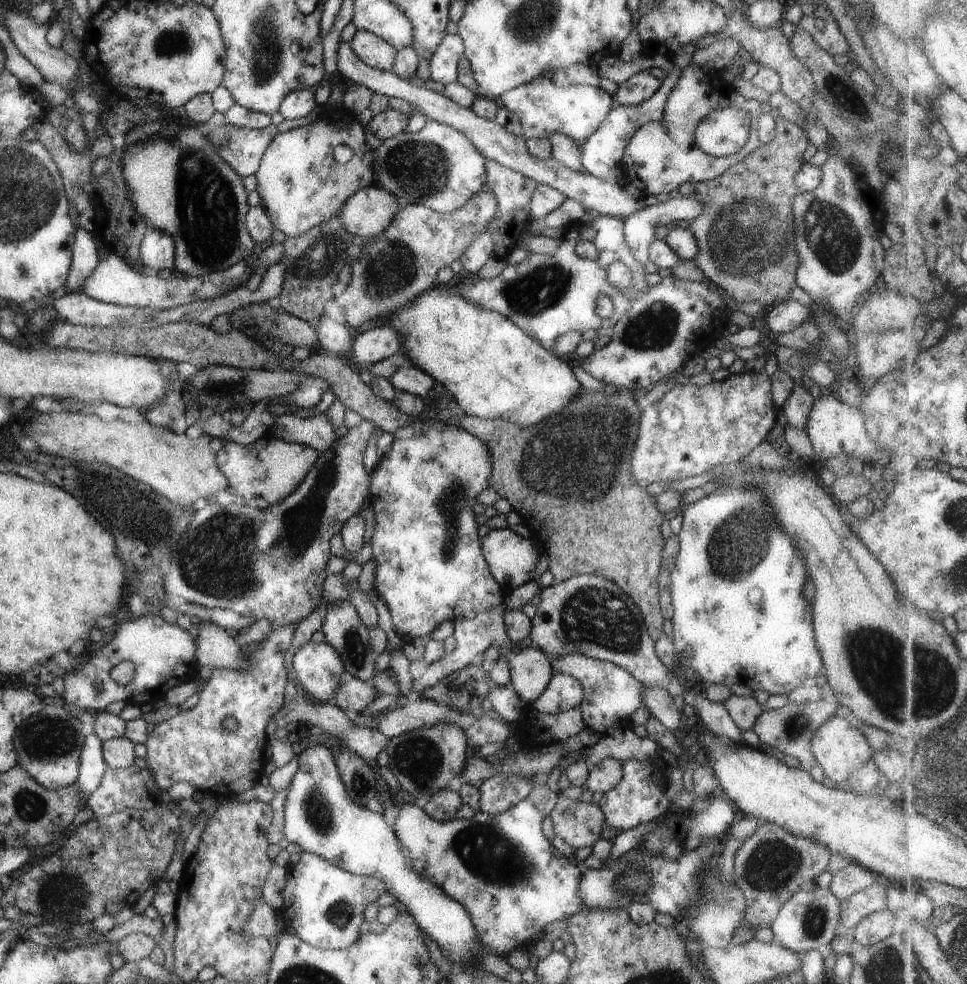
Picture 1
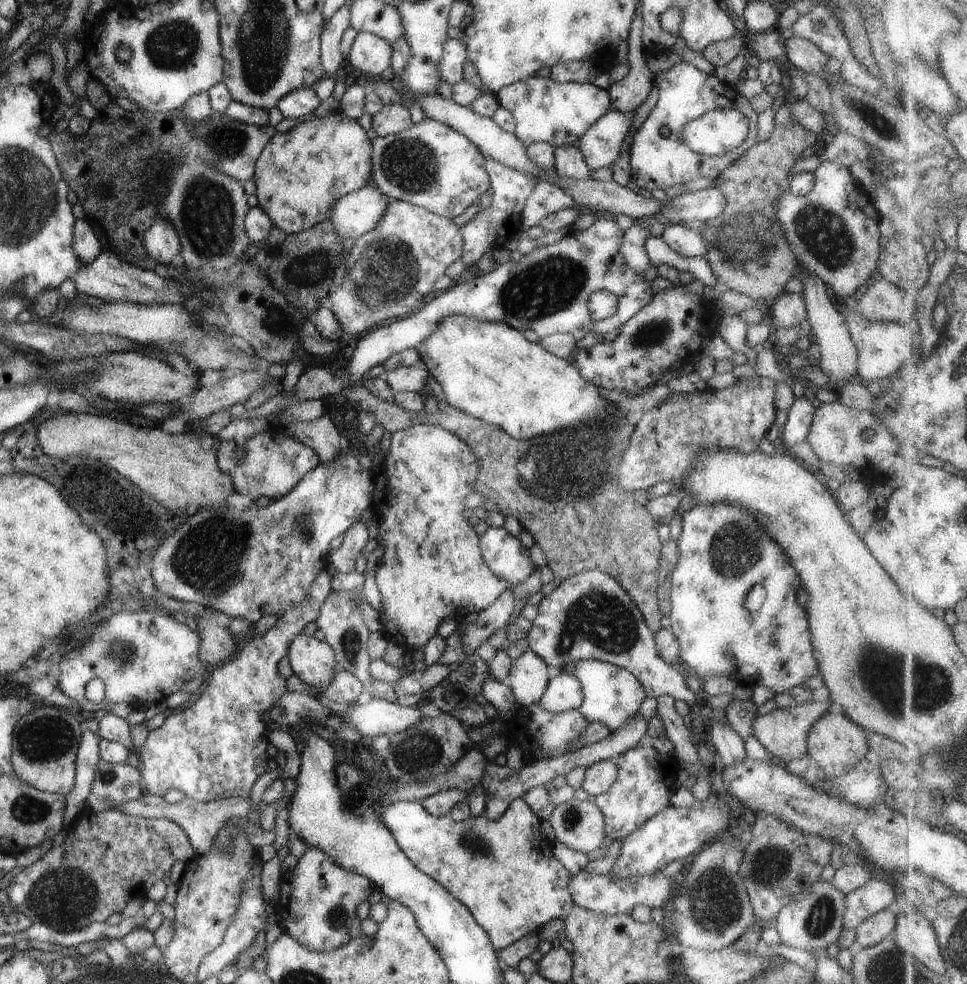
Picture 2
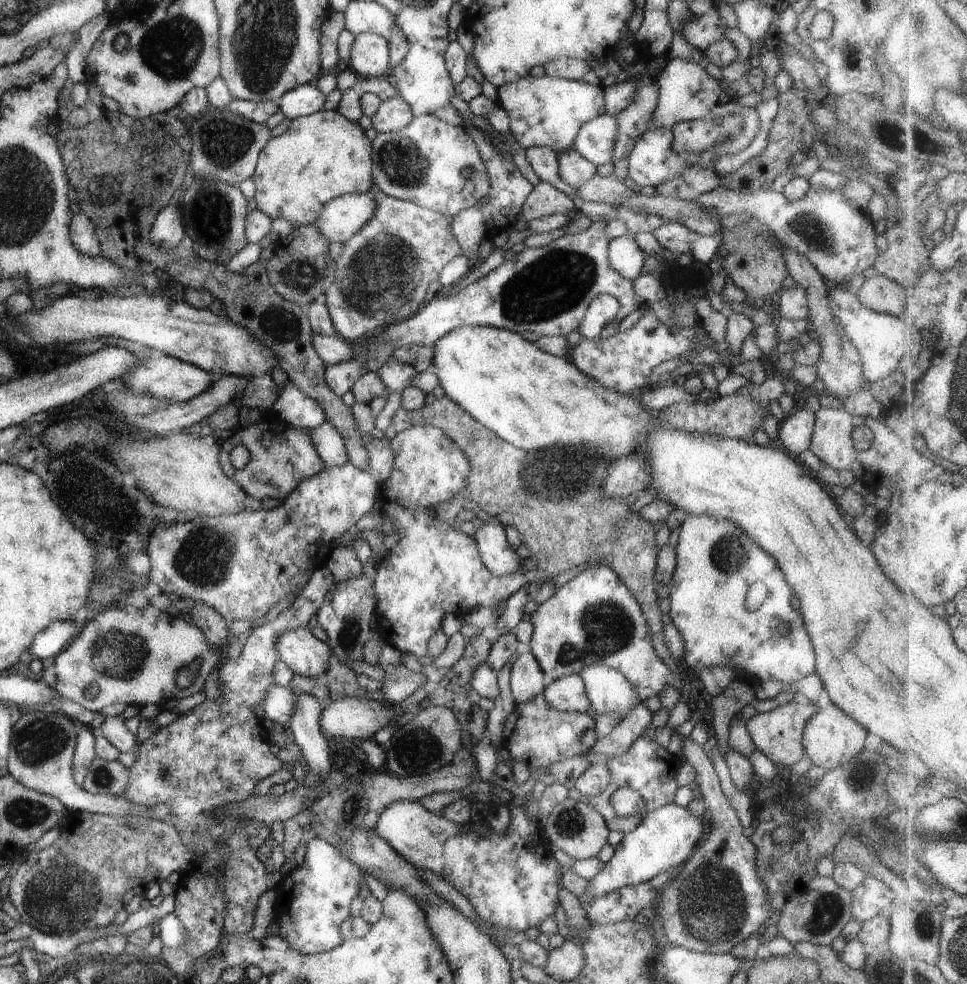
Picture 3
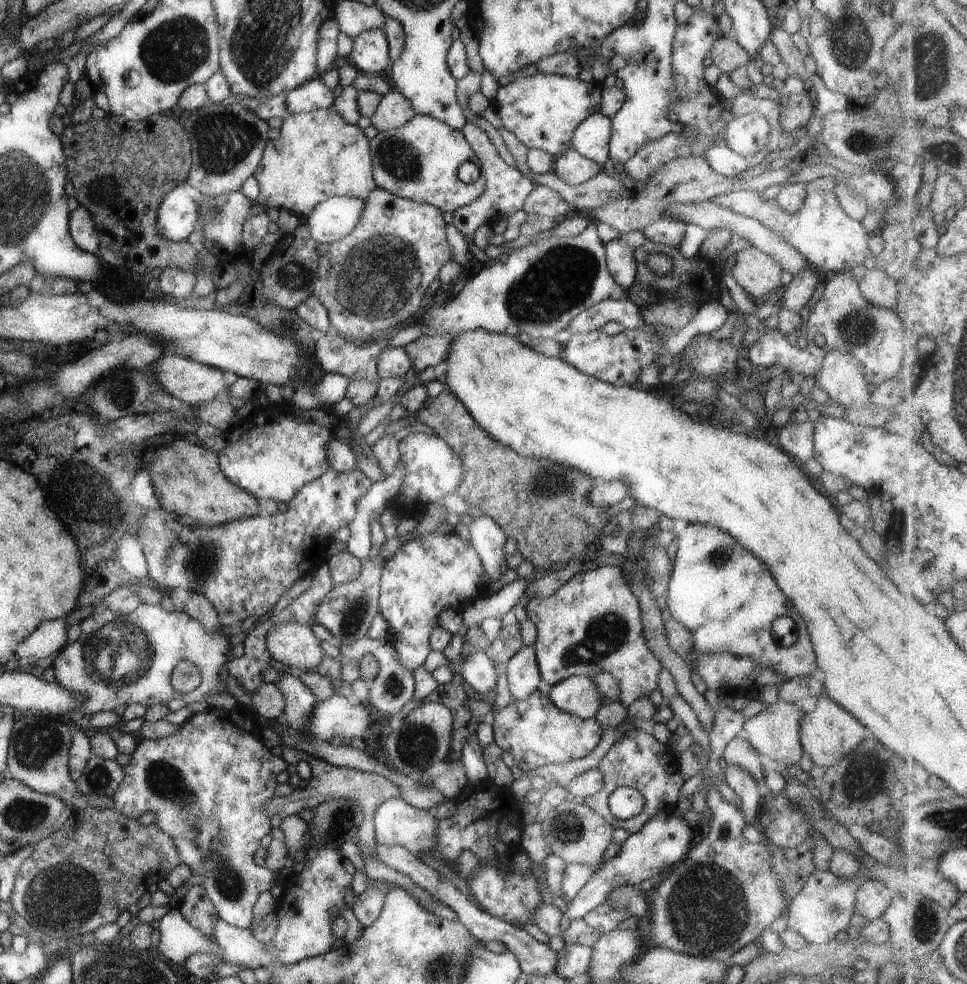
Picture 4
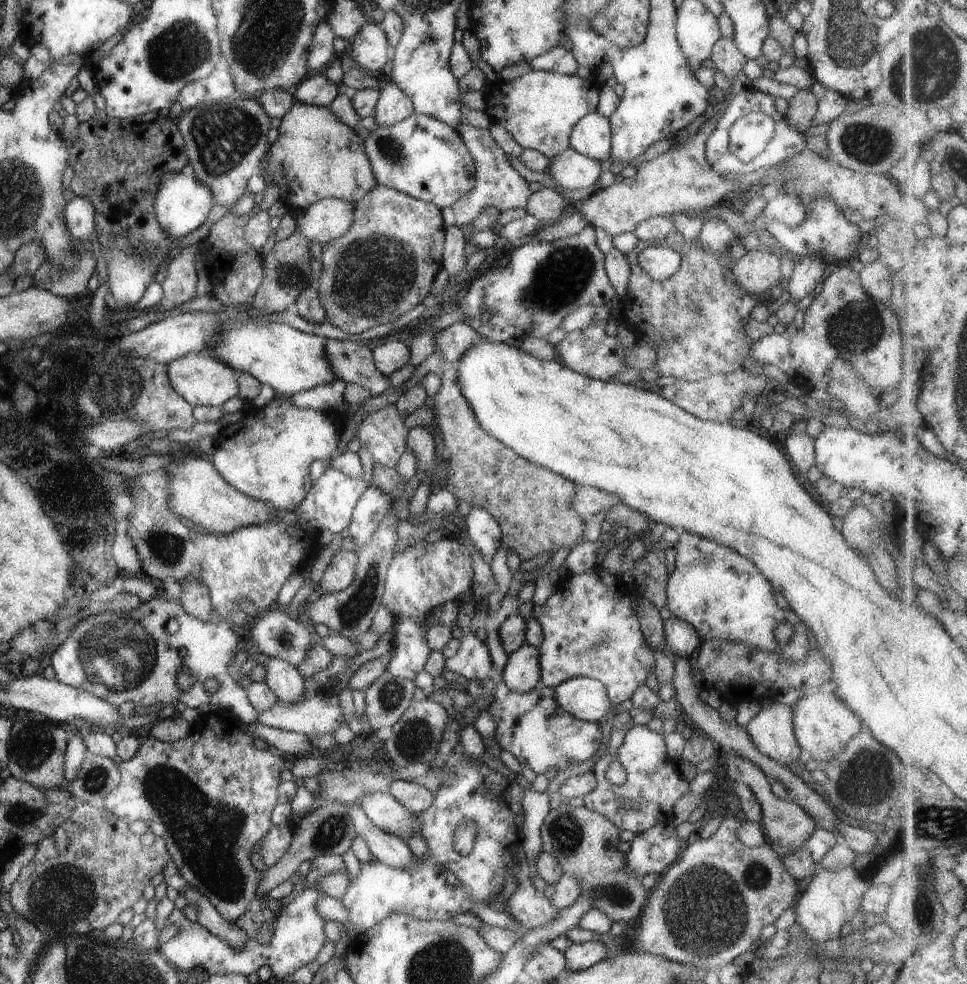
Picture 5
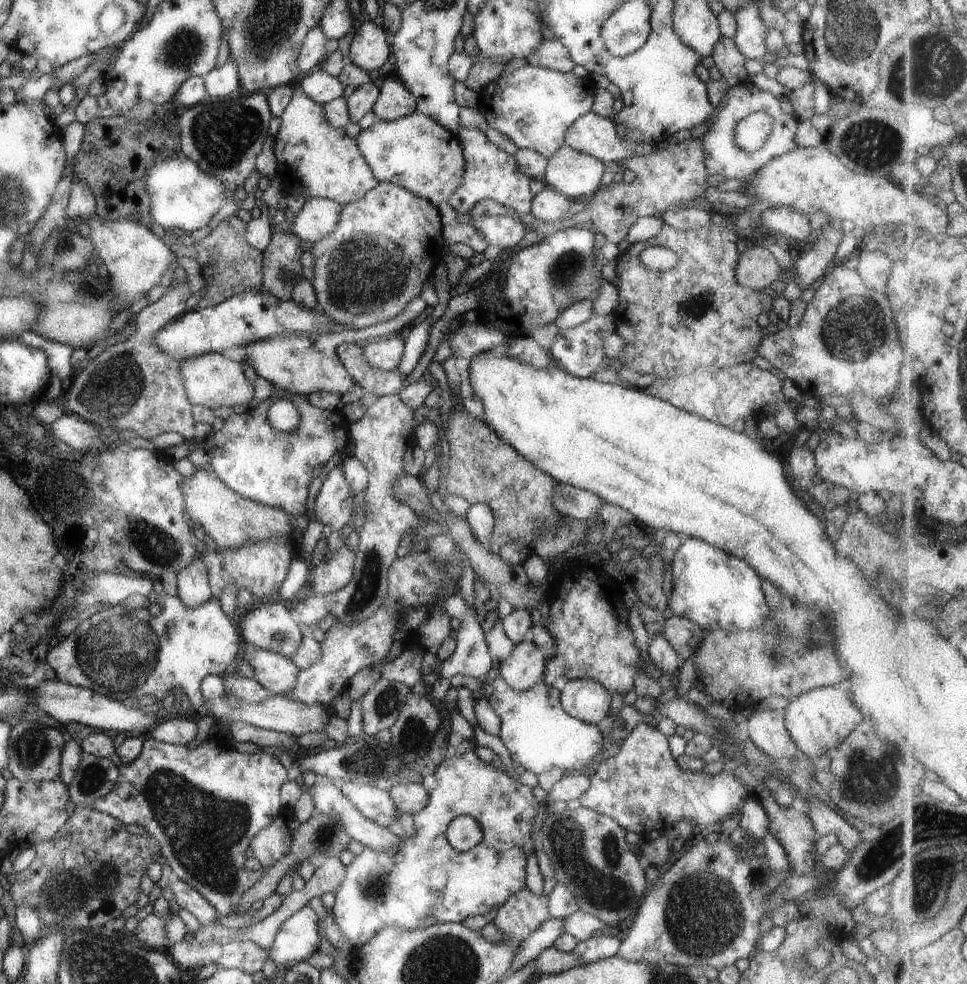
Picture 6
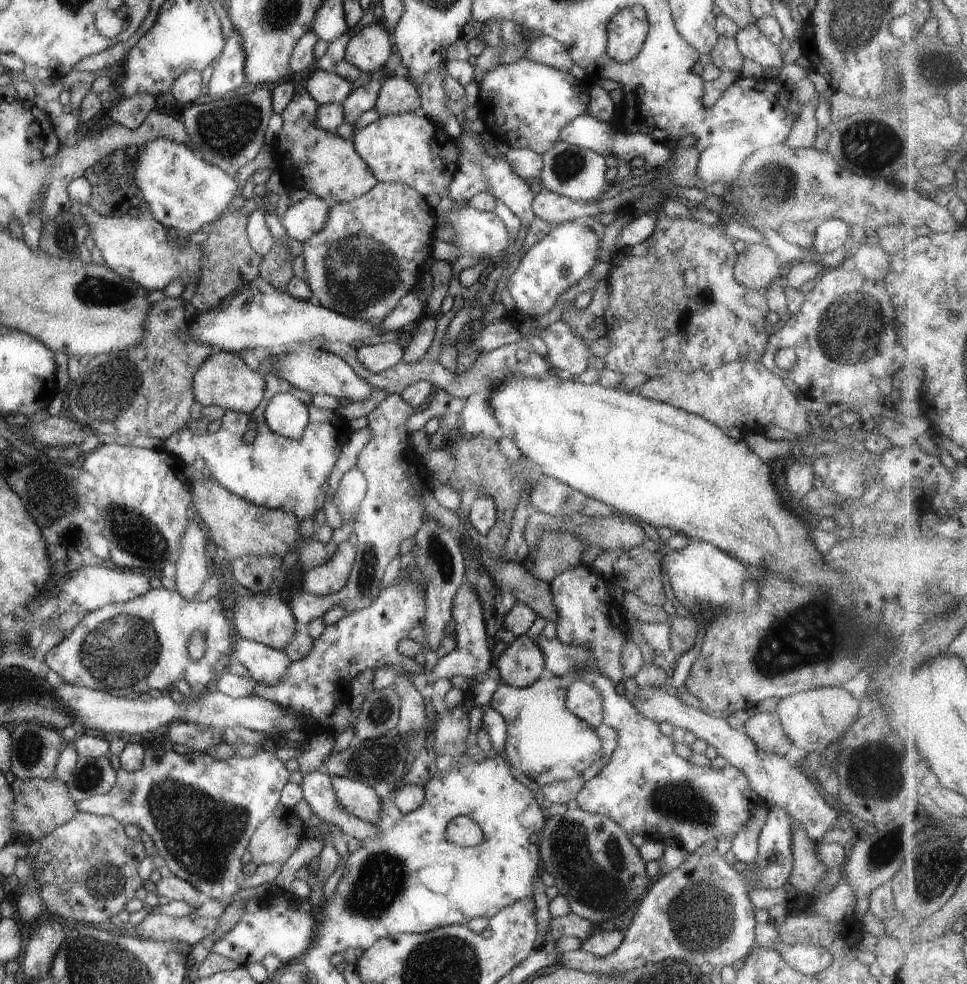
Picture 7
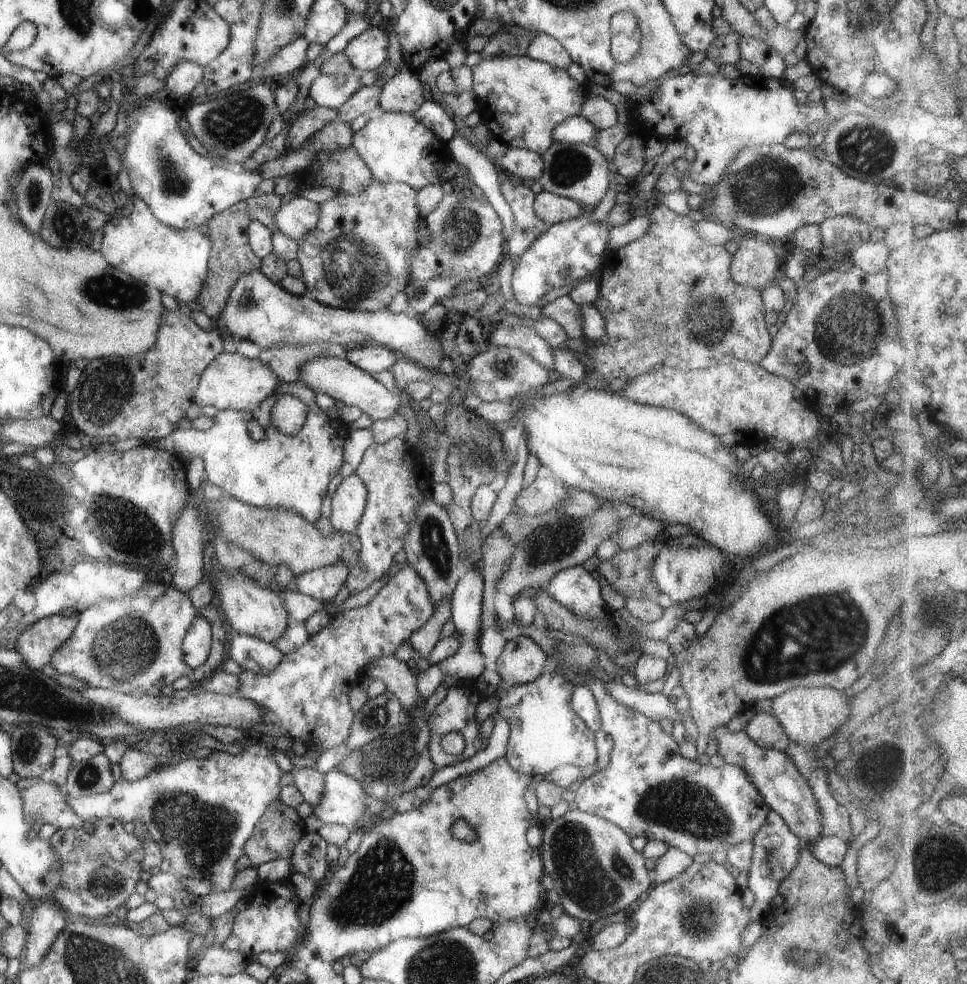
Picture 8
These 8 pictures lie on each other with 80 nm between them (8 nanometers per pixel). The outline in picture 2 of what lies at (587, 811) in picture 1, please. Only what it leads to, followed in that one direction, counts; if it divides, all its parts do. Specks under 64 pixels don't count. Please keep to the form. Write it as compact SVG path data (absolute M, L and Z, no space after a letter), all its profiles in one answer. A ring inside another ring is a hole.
M573 798L554 806L547 821L554 840L582 854L599 848L606 836L603 816L590 800Z

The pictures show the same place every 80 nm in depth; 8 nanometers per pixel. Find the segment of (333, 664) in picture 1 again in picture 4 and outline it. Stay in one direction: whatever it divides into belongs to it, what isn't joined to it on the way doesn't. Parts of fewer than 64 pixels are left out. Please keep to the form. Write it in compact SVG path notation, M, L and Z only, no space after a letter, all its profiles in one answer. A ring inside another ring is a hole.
M289 621L273 625L264 641L273 662L292 673L316 672L323 656L308 623Z

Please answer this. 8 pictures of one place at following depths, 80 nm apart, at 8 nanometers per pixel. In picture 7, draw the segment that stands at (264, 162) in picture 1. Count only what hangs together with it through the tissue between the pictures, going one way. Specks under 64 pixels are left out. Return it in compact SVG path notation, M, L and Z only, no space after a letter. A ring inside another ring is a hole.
M295 83L295 94L280 112L282 125L274 141L277 158L288 156L295 170L295 186L307 190L310 196L350 201L367 192L378 181L365 161L355 152L351 140L314 125L318 104L306 93L303 84Z

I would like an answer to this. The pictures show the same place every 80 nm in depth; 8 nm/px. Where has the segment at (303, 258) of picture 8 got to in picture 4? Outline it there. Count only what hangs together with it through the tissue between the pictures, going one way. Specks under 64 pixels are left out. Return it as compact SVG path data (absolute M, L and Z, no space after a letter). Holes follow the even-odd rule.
M375 186L363 200L364 209L356 227L353 228L347 236L340 238L338 241L333 241L331 244L328 244L323 248L327 251L330 268L324 278L323 284L316 292L316 296L319 299L319 302L326 308L328 318L331 318L331 324L328 324L329 332L337 334L345 340L365 343L373 335L382 336L393 328L397 329L408 324L409 320L412 320L411 316L412 314L415 314L415 311L419 308L419 304L421 304L421 300L423 300L423 294L427 286L432 280L435 280L435 277L437 277L437 273L439 272L439 268L441 268L447 260L452 258L452 252L449 248L448 242L446 241L446 234L444 231L446 223L443 221L442 212L438 208L425 203L416 203L415 201L395 196L389 191Z

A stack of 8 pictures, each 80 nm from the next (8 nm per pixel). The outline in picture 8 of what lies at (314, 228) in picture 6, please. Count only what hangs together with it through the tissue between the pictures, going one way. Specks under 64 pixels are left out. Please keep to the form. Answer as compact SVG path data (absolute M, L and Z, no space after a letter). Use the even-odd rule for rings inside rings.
M293 197L276 209L273 222L287 238L301 240L317 224L318 204L302 197Z

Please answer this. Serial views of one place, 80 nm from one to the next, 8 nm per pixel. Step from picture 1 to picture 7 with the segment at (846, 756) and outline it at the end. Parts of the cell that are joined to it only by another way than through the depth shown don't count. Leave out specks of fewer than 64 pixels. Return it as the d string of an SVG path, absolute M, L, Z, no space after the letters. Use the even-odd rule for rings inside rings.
M821 687L781 697L777 702L774 712L779 719L785 736L787 736L792 744L803 750L805 754L815 751L821 753L828 745L836 743L849 728L849 725L862 714L861 708L857 704L859 702L841 687Z

